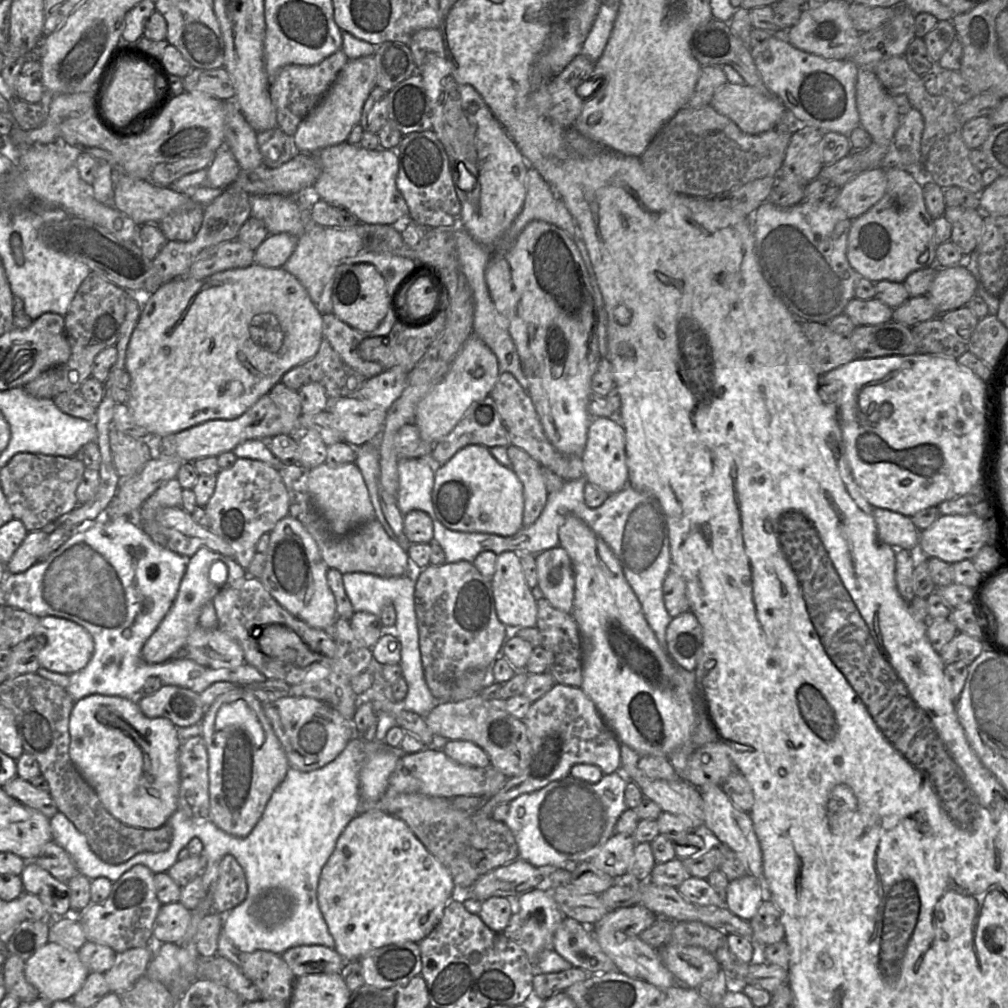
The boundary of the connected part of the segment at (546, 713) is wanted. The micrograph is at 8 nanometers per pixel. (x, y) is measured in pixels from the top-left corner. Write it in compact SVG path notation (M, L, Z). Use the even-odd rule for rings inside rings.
M556 683L549 692L531 704L522 721L531 743L530 763L522 774L509 778L496 795L486 799L475 811L476 815L492 817L497 805L510 803L522 794L535 792L567 777L575 764L595 765L604 775L620 770L621 743L581 688Z

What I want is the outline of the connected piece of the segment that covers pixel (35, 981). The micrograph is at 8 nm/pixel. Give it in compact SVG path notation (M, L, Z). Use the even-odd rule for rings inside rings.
M47 942L25 961L25 977L49 1003L71 1000L81 989L90 972L81 962L78 952L55 942Z

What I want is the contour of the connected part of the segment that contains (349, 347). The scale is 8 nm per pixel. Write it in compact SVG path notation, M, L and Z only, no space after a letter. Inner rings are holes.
M391 310L388 311L380 325L371 332L358 331L332 313L323 315L322 322L323 339L330 343L345 364L366 379L373 378L384 371L380 364L362 359L358 353L358 346L367 338L383 337L390 334L395 325Z

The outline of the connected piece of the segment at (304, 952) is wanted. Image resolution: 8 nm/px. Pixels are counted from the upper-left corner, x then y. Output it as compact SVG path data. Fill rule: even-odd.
M320 945L297 946L281 954L296 978L341 973L347 962L334 949Z

